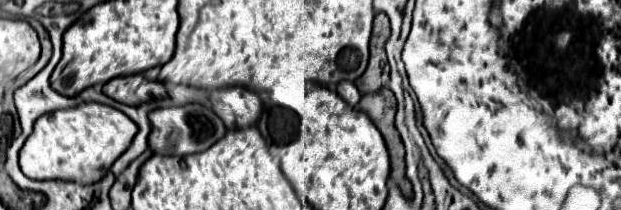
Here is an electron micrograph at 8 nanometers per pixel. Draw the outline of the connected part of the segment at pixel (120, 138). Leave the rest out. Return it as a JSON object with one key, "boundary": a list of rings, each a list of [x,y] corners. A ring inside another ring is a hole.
{"boundary":[[[80,103],[42,115],[20,149],[20,169],[30,179],[62,179],[82,185],[102,179],[112,163],[128,149],[138,127],[122,111],[102,103]]]}

